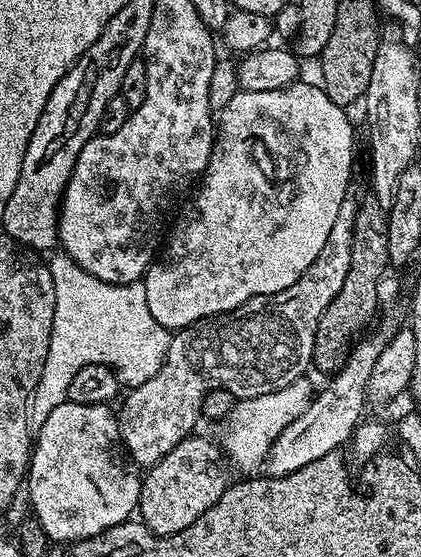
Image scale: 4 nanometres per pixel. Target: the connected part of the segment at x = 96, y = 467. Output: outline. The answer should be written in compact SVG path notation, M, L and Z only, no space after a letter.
M72 404L56 406L44 422L36 429L36 439L32 444L30 467L28 469L28 503L32 509L37 527L44 524L66 524L66 528L102 528L129 521L135 515L142 489L139 473L126 469L127 461L118 457L114 449L120 440L118 417L110 404Z

